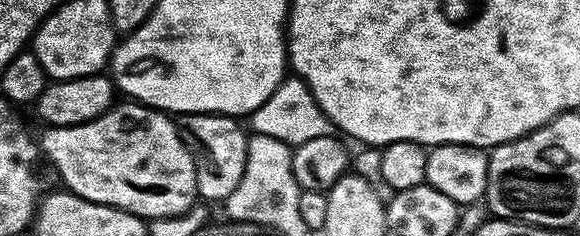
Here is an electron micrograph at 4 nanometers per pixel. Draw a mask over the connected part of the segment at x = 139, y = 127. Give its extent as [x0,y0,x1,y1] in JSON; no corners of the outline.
[39,101,198,220]

